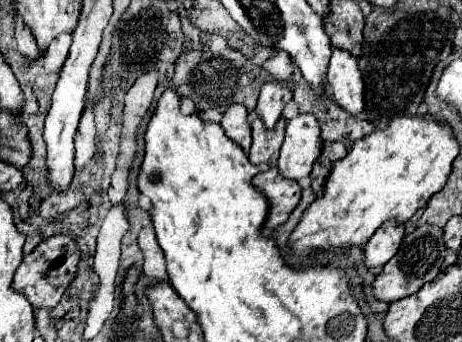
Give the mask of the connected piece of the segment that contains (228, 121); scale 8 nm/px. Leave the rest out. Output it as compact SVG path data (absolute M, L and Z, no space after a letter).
M230 105L226 109L226 113L222 115L222 123L220 123L226 131L226 135L238 143L244 151L250 149L250 141L252 141L252 129L250 129L250 121L248 121L248 111L244 105Z

